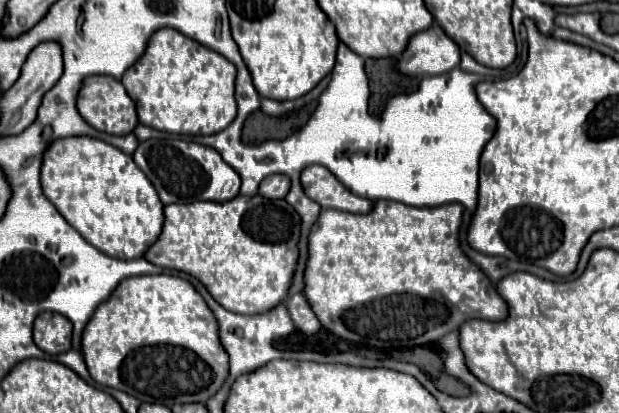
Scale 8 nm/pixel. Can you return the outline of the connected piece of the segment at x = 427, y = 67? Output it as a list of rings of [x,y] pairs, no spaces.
[[[433,24],[429,30],[415,34],[399,60],[403,74],[445,74],[459,66],[461,48],[443,28]]]

